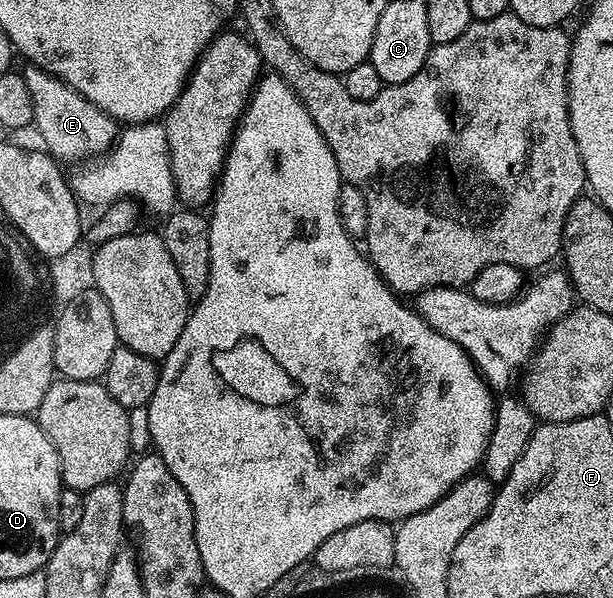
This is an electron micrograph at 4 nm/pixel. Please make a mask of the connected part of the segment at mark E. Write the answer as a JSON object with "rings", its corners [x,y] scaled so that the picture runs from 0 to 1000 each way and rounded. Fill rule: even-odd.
{"rings":[[[42,107],[39,114],[38,127],[44,139],[44,152],[51,157],[54,209],[67,227],[65,241],[72,244],[82,263],[108,273],[106,269],[119,269],[124,263],[145,266],[153,259],[170,259],[184,247],[194,209],[181,192],[155,179],[155,172],[135,166],[129,152],[122,152],[95,129],[70,119],[62,109]]]}

